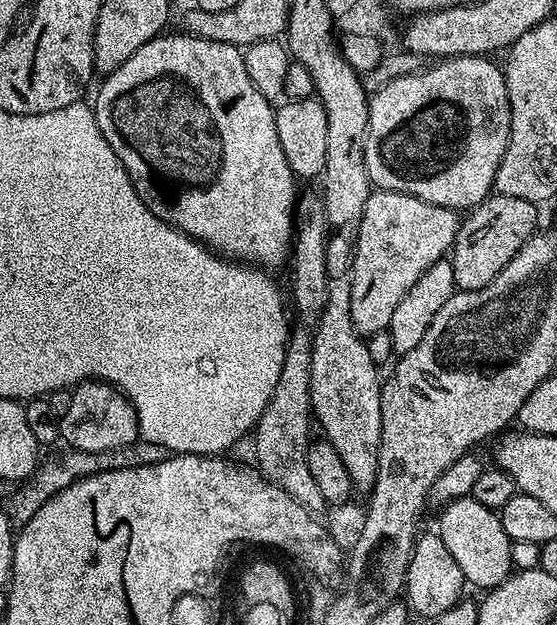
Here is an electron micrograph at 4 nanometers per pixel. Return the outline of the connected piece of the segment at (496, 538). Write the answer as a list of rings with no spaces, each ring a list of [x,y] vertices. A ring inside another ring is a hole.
[[[463,496],[460,500],[453,500],[450,504],[442,505],[439,516],[437,535],[441,542],[445,542],[449,554],[461,566],[461,574],[468,585],[476,584],[482,590],[495,588],[505,582],[511,575],[511,542],[509,534],[505,534],[505,526],[501,526],[498,511],[486,508],[473,497]]]

